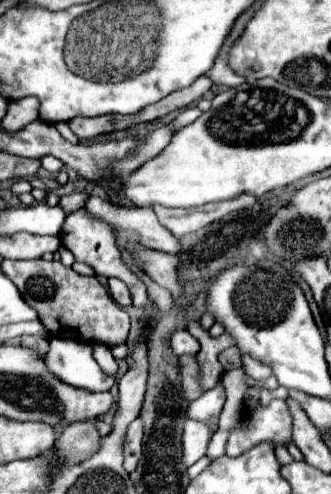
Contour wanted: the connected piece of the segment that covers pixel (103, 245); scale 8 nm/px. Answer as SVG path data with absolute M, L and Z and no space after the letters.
M81 208L81 210L77 210L77 212L73 212L73 214L69 214L69 216L65 218L65 224L63 224L63 230L61 230L61 242L63 242L65 248L69 248L69 250L73 252L73 256L75 256L77 262L89 264L99 276L107 276L107 278L115 276L115 278L123 280L123 282L129 286L129 290L131 290L133 306L139 306L139 308L147 306L147 302L149 302L149 298L147 298L147 288L145 288L145 284L141 282L141 278L137 278L137 276L127 268L127 264L123 262L121 252L119 252L119 248L115 246L115 240L113 240L113 234L111 234L111 226L109 226L107 222L103 222L103 220L99 220L99 218L93 218L85 208Z

